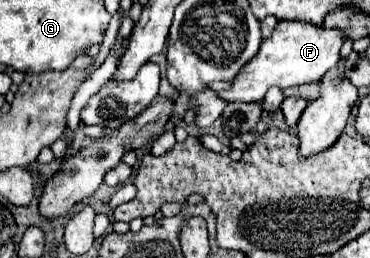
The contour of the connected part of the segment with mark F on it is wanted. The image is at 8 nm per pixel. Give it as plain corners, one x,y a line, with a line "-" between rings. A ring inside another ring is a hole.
278,22
272,36
262,40
258,54
244,64
244,68
240,68
230,84
230,90
218,92
218,96
226,102
260,102
270,86
286,90
290,86
316,82
324,76
324,72
338,64
342,44
344,38
340,30
316,28
304,22

